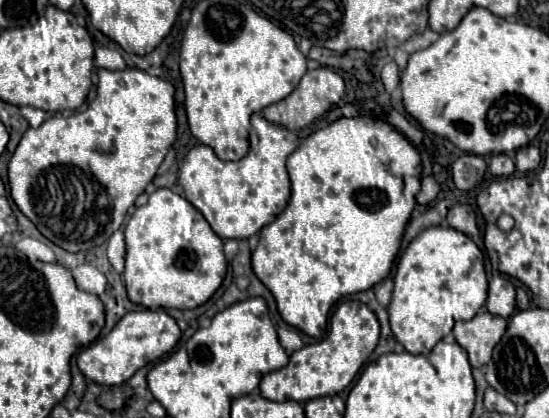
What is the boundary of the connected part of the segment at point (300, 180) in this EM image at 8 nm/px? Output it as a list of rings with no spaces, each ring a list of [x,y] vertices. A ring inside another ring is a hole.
[[[356,115],[356,117],[338,117],[334,123],[310,133],[300,143],[300,147],[288,157],[286,167],[291,182],[290,201],[288,201],[288,207],[276,217],[276,221],[272,221],[270,225],[266,225],[260,231],[258,247],[252,253],[252,269],[254,269],[256,277],[272,291],[272,295],[274,295],[274,299],[278,303],[278,311],[280,311],[282,319],[288,325],[304,331],[310,337],[324,339],[326,337],[326,327],[328,327],[328,315],[330,315],[332,305],[337,303],[341,297],[366,291],[366,289],[374,287],[376,283],[380,283],[382,279],[388,277],[388,273],[390,273],[390,269],[394,265],[394,259],[396,259],[396,255],[400,251],[404,229],[406,229],[406,225],[408,225],[408,221],[412,217],[412,211],[416,207],[416,195],[420,191],[420,181],[422,181],[422,159],[420,159],[418,149],[410,143],[410,139],[398,127],[388,123],[384,117],[378,117],[378,115],[362,115],[360,117],[360,115]],[[356,191],[360,191],[360,205],[344,205],[344,201],[354,201],[356,199]]]

